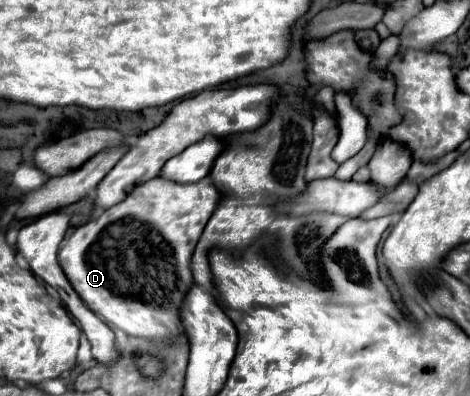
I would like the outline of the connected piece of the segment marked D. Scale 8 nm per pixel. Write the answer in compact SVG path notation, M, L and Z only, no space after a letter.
M161 177L151 179L145 185L137 185L133 193L93 219L79 225L59 251L59 265L71 281L73 289L87 303L87 307L103 321L113 323L121 331L135 337L165 339L175 337L183 329L179 325L179 305L193 283L189 261L199 241L199 233L219 203L219 191L211 185L211 179L197 183L175 183Z

